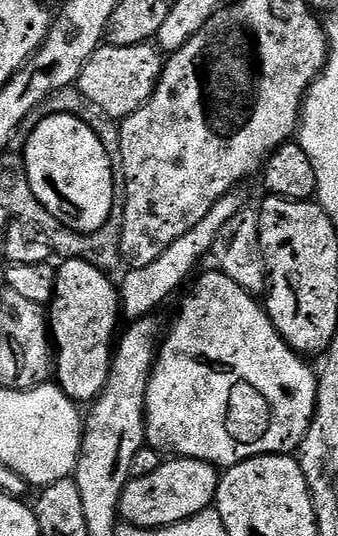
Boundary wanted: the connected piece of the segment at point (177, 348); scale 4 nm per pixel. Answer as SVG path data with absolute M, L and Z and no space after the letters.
M212 270L213 272L205 272L201 277L197 280L197 285L193 288L193 296L189 296L185 300L185 305L181 308L181 317L178 318L177 321L173 324L173 329L168 329L167 335L164 337L163 343L160 345L156 361L153 365L153 375L149 378L149 398L147 401L147 440L150 445L154 444L157 448L166 448L169 451L169 454L176 454L178 457L186 456L187 458L191 458L192 460L206 460L209 464L216 464L218 469L224 470L226 468L234 468L236 464L239 462L243 462L244 460L250 460L251 458L255 458L256 456L280 456L282 454L293 454L298 451L301 447L301 443L303 442L303 438L307 434L307 430L311 426L311 422L313 421L313 415L315 414L315 410L317 409L317 378L318 373L316 371L313 372L308 368L306 361L302 359L298 353L294 352L288 342L283 339L279 333L275 330L275 326L271 322L271 318L269 317L268 312L265 311L264 307L260 303L257 304L252 295L246 292L245 289L240 288L239 285L236 284L231 278L227 278L220 272L219 270Z

